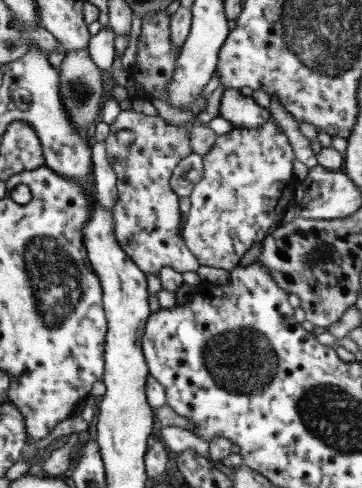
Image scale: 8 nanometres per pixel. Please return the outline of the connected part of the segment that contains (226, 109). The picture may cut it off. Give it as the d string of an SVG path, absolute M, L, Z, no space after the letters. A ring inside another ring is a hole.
M229 87L221 97L219 115L231 122L234 128L251 129L267 122L271 113L267 108L261 108L251 96Z

